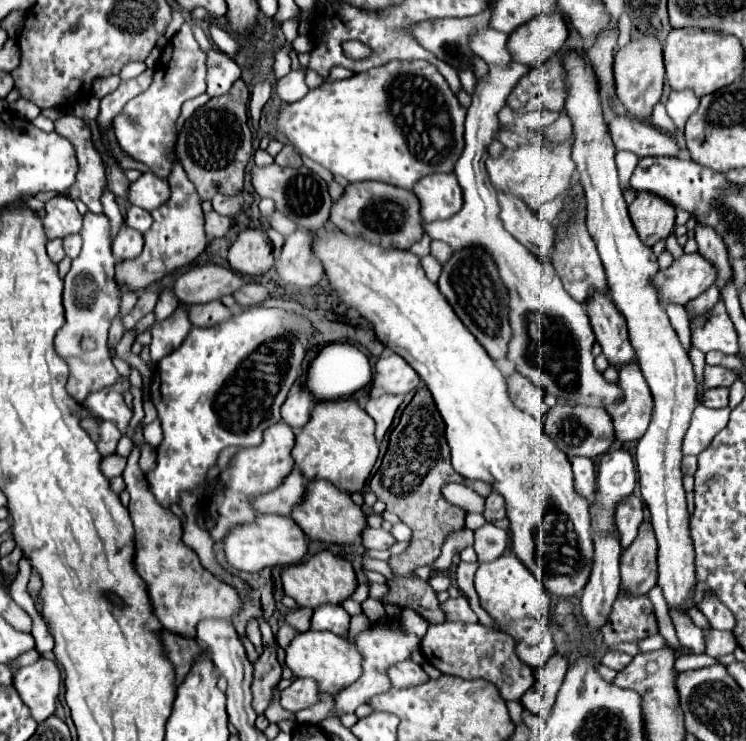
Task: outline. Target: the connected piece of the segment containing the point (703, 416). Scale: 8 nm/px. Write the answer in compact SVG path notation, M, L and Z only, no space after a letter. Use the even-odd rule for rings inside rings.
M698 404L694 408L690 428L688 428L686 436L684 436L684 444L682 444L684 456L690 456L690 454L698 456L698 452L706 450L710 446L712 438L722 428L726 428L728 416L730 416L730 408L712 410L712 408L706 408L706 406Z

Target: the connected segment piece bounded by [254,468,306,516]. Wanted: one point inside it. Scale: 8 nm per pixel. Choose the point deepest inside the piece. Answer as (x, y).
(292, 491)

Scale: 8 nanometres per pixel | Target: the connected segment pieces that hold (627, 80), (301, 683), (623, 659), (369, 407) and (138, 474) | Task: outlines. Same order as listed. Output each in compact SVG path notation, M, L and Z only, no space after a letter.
M642 36L630 40L628 46L620 48L614 54L614 90L618 102L636 118L646 120L652 114L652 108L660 102L664 88L664 62L662 46L654 36Z
M298 678L286 690L282 690L282 708L292 712L310 708L318 702L318 694L318 682L314 682L312 678Z
M606 652L606 656L602 656L602 664L608 666L608 668L614 668L614 670L622 670L630 664L632 656L624 654L624 652Z
M384 394L380 398L374 398L374 400L368 400L364 410L374 418L376 422L376 440L382 442L386 430L390 428L392 420L394 420L394 414L398 410L398 406L402 404L402 398L404 396L394 396L394 394Z
M134 446L134 450L128 456L128 466L122 474L126 490L130 492L128 512L136 530L134 564L148 584L154 612L162 626L178 636L194 638L196 624L202 618L224 616L230 620L230 612L238 612L238 596L234 596L234 588L218 582L206 568L202 568L196 552L182 542L180 518L174 512L162 508L150 494L146 476L138 466L138 458L140 448Z

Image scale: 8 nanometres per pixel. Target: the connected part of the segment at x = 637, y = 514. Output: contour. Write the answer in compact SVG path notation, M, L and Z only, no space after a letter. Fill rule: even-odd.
M636 496L624 498L616 506L616 526L620 530L622 548L628 548L632 540L638 536L638 528L642 524L642 500Z

